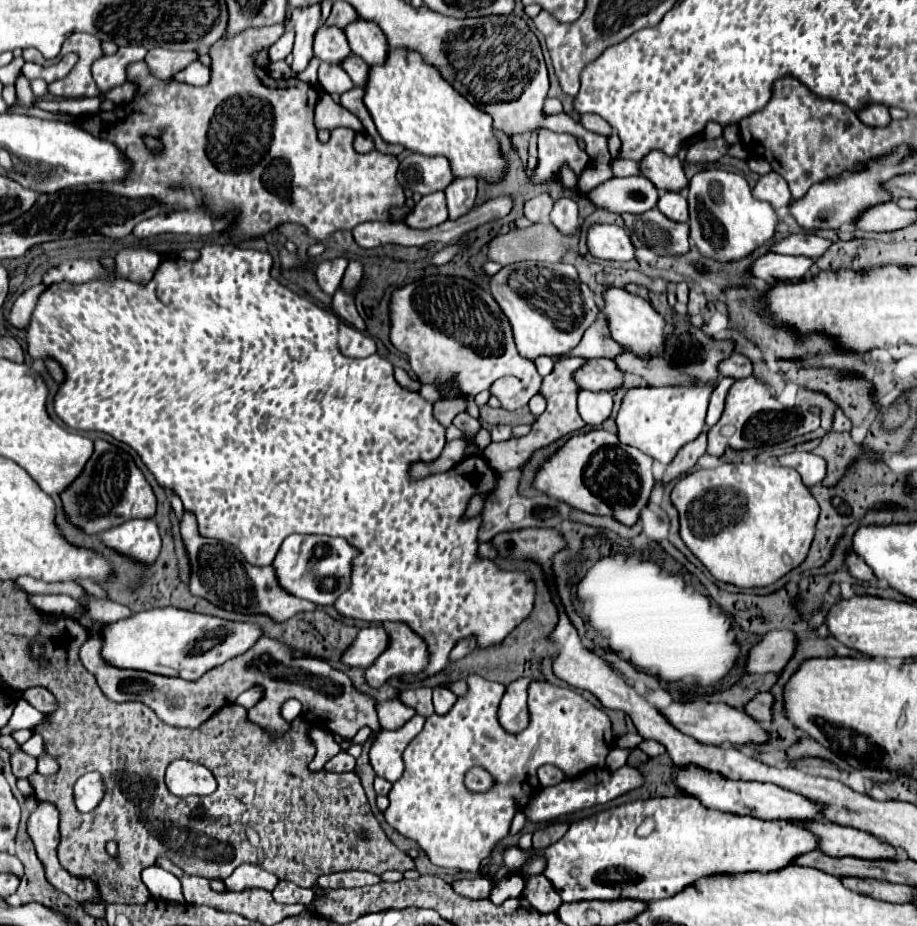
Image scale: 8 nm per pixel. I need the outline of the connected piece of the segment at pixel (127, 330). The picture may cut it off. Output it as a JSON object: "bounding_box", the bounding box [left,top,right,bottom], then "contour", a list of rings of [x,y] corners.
{"bounding_box":[26,243,536,685],"contour":[[[218,243],[204,245],[204,247],[200,249],[200,257],[198,257],[196,261],[186,261],[186,259],[180,259],[180,257],[164,259],[164,261],[158,265],[158,269],[156,269],[154,279],[148,281],[148,285],[138,285],[138,283],[134,283],[134,281],[120,279],[120,277],[114,273],[114,257],[100,257],[98,261],[100,261],[100,265],[102,265],[106,271],[110,271],[108,277],[114,277],[114,279],[104,277],[104,279],[92,279],[92,281],[86,281],[86,283],[66,283],[66,281],[62,283],[62,281],[60,281],[60,283],[54,283],[54,285],[46,287],[46,289],[40,293],[38,303],[36,303],[36,309],[34,309],[34,313],[32,313],[32,317],[30,317],[30,323],[28,323],[28,327],[26,327],[28,355],[30,355],[32,359],[42,359],[42,361],[44,361],[44,359],[56,359],[56,361],[60,363],[60,367],[64,369],[64,373],[66,373],[64,381],[62,381],[60,387],[58,387],[58,393],[54,395],[54,411],[56,411],[56,415],[58,415],[68,427],[78,429],[78,431],[80,431],[80,429],[82,429],[82,431],[102,431],[102,433],[108,433],[108,435],[112,435],[114,439],[118,439],[118,441],[130,445],[130,447],[140,455],[140,459],[142,459],[142,463],[148,467],[148,471],[156,477],[158,485],[160,485],[162,489],[166,489],[166,491],[174,491],[174,493],[182,499],[184,509],[196,515],[200,533],[202,533],[204,537],[214,537],[214,539],[220,539],[220,541],[224,541],[224,543],[230,543],[230,545],[238,547],[250,565],[258,565],[258,567],[262,567],[262,565],[272,565],[272,559],[276,557],[280,543],[282,543],[288,535],[292,535],[292,533],[330,535],[330,537],[344,537],[346,541],[350,541],[350,545],[358,549],[358,555],[356,555],[354,561],[352,561],[350,587],[346,589],[344,595],[340,595],[340,599],[334,601],[334,609],[336,609],[342,617],[360,619],[360,621],[368,621],[368,623],[402,621],[402,623],[406,623],[414,633],[418,633],[418,635],[424,639],[424,643],[426,643],[426,647],[428,647],[428,665],[426,665],[420,673],[402,673],[402,675],[400,675],[400,681],[406,683],[406,685],[420,683],[420,681],[424,681],[424,679],[428,679],[428,677],[432,677],[432,675],[438,675],[438,673],[442,673],[444,669],[448,669],[448,667],[452,665],[450,651],[454,649],[454,645],[456,645],[460,639],[476,637],[476,647],[478,647],[478,649],[494,647],[494,645],[500,645],[500,643],[506,639],[506,635],[508,635],[510,631],[514,631],[516,625],[520,625],[524,619],[530,617],[530,613],[532,613],[532,609],[534,609],[534,599],[536,599],[536,583],[534,583],[532,575],[526,573],[526,571],[502,571],[502,569],[498,569],[496,563],[492,563],[490,559],[480,557],[480,555],[478,555],[478,529],[480,529],[480,525],[482,525],[482,513],[476,515],[476,517],[464,519],[466,505],[468,505],[468,501],[470,501],[474,495],[482,495],[482,493],[484,493],[484,499],[486,499],[488,495],[494,493],[494,489],[496,489],[496,485],[498,485],[498,475],[494,473],[494,469],[490,469],[490,465],[486,463],[486,459],[484,459],[482,455],[474,455],[474,459],[466,459],[466,465],[456,465],[456,467],[452,467],[452,469],[446,471],[446,473],[434,473],[434,475],[428,475],[428,477],[422,477],[422,479],[412,479],[412,477],[410,477],[410,465],[416,463],[416,461],[430,463],[430,461],[438,459],[440,453],[442,453],[442,449],[444,449],[444,443],[446,443],[446,437],[444,437],[444,435],[446,435],[446,429],[434,419],[434,415],[432,415],[432,403],[424,401],[418,393],[412,393],[412,391],[400,387],[400,385],[396,383],[396,379],[394,379],[394,367],[392,367],[392,363],[386,361],[386,359],[382,359],[380,355],[372,355],[372,357],[368,357],[368,359],[350,359],[350,357],[344,357],[342,351],[338,349],[338,329],[340,329],[340,325],[347,324],[337,315],[334,315],[332,311],[326,311],[326,309],[318,307],[314,301],[310,301],[310,299],[306,299],[306,297],[302,297],[302,295],[290,291],[288,287],[280,285],[278,281],[274,281],[274,279],[270,277],[270,255],[268,255],[266,251],[242,249],[242,247],[236,247],[236,245],[218,245]]]}

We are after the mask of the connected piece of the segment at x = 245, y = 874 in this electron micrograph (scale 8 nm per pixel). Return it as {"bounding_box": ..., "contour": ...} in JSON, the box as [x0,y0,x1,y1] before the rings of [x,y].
{"bounding_box":[224,863,279,891],"contour":[[[242,863],[236,867],[236,871],[224,881],[230,891],[244,891],[244,889],[266,889],[274,891],[279,879],[274,873],[268,873],[260,865],[254,863]]]}

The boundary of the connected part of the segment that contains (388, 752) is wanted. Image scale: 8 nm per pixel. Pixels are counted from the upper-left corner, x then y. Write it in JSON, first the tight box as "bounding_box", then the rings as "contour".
{"bounding_box":[370,715,426,783],"contour":[[[414,715],[400,729],[380,731],[370,749],[370,763],[378,777],[384,777],[390,783],[400,779],[404,771],[404,749],[423,729],[425,720],[426,717]]]}

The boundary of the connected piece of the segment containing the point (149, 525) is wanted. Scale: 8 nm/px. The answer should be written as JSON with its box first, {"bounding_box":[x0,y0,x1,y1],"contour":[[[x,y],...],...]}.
{"bounding_box":[102,519,160,565],"contour":[[[154,519],[128,521],[102,533],[102,543],[132,561],[142,565],[154,565],[160,553],[160,535]]]}

